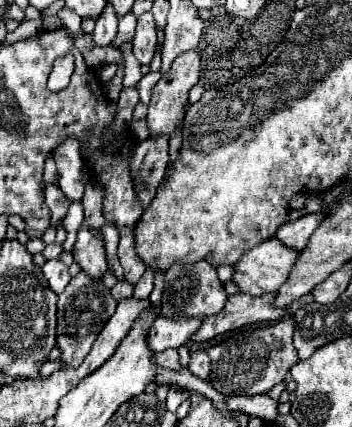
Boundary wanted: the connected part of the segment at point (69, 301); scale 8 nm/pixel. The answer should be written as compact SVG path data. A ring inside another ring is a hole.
M77 273L65 291L59 295L57 301L57 343L55 347L61 351L61 357L57 359L63 367L79 367L81 361L91 351L93 341L101 333L103 325L109 321L109 317L115 313L117 301L111 297L111 291L103 287L103 283L89 281L85 273Z

